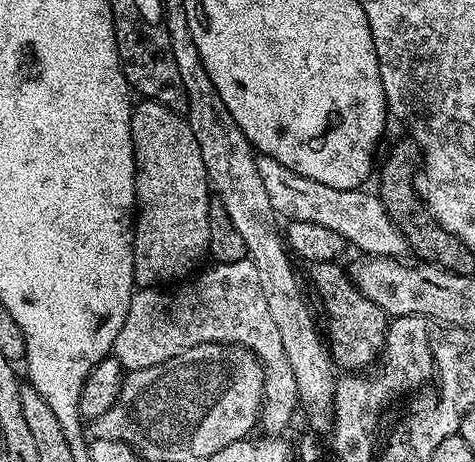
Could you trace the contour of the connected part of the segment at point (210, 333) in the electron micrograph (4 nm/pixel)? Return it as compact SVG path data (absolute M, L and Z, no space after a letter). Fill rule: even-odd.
M248 258L239 262L214 263L197 278L178 285L175 290L162 290L160 287L137 288L131 298L131 306L127 310L127 318L123 318L123 330L119 330L119 338L115 338L112 355L117 357L122 368L146 368L159 362L167 362L167 358L191 349L192 346L203 344L227 343L236 347L246 348L258 358L265 369L265 398L261 415L260 427L266 428L266 433L281 434L289 424L293 411L298 411L299 401L295 374L291 374L291 366L287 362L283 342L280 341L279 328L272 320L271 310L268 309L263 288L259 281L259 272L255 264Z

